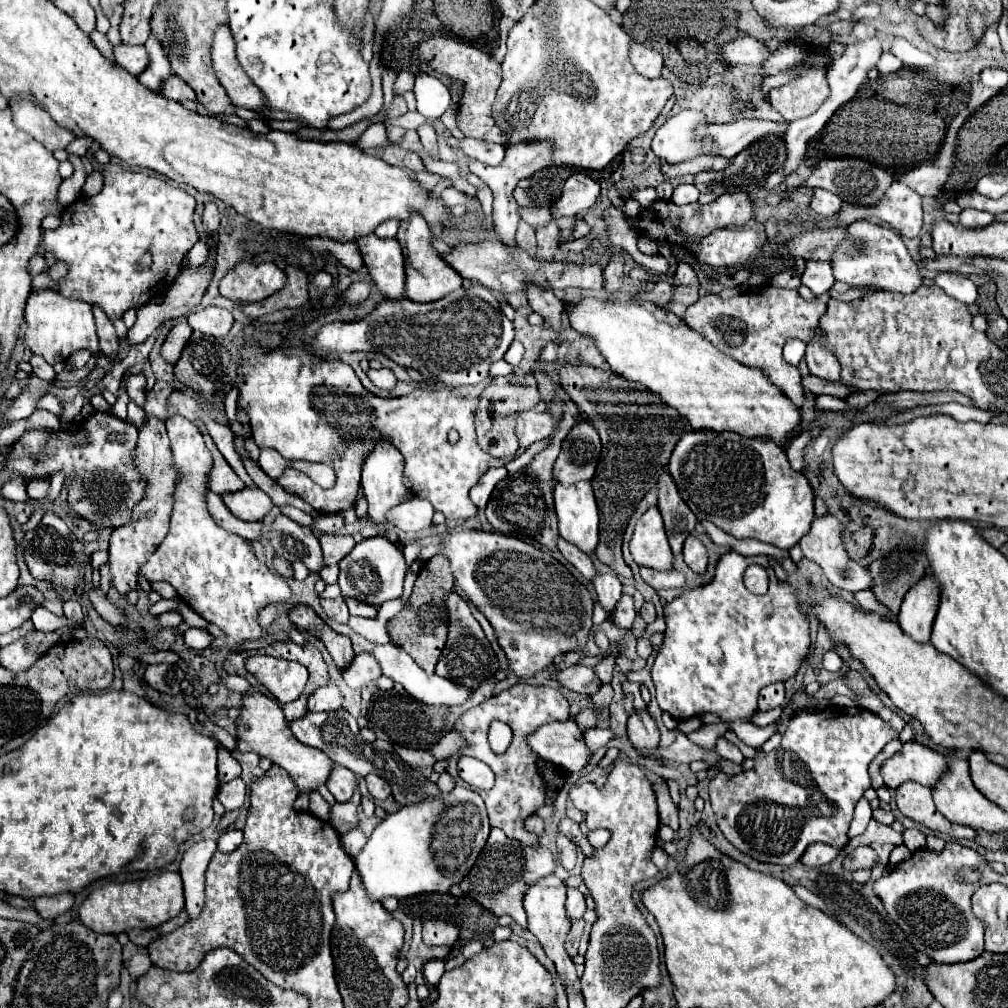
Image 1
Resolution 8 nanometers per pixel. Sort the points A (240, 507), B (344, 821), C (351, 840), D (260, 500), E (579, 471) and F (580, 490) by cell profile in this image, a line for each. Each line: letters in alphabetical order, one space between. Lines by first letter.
A D
B
C
E
F

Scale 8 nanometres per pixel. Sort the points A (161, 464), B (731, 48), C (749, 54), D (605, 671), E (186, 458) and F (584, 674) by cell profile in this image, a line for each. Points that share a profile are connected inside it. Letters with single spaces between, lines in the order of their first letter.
A
B C
D
E
F

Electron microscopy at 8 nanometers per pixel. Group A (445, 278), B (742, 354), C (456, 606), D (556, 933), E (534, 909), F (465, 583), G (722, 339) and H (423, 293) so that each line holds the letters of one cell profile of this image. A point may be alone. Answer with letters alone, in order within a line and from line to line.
A H
B G
C
D E
F

